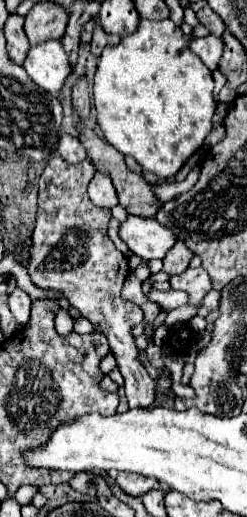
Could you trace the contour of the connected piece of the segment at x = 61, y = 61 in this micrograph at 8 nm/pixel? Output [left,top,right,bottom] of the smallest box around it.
[23,41,73,97]

